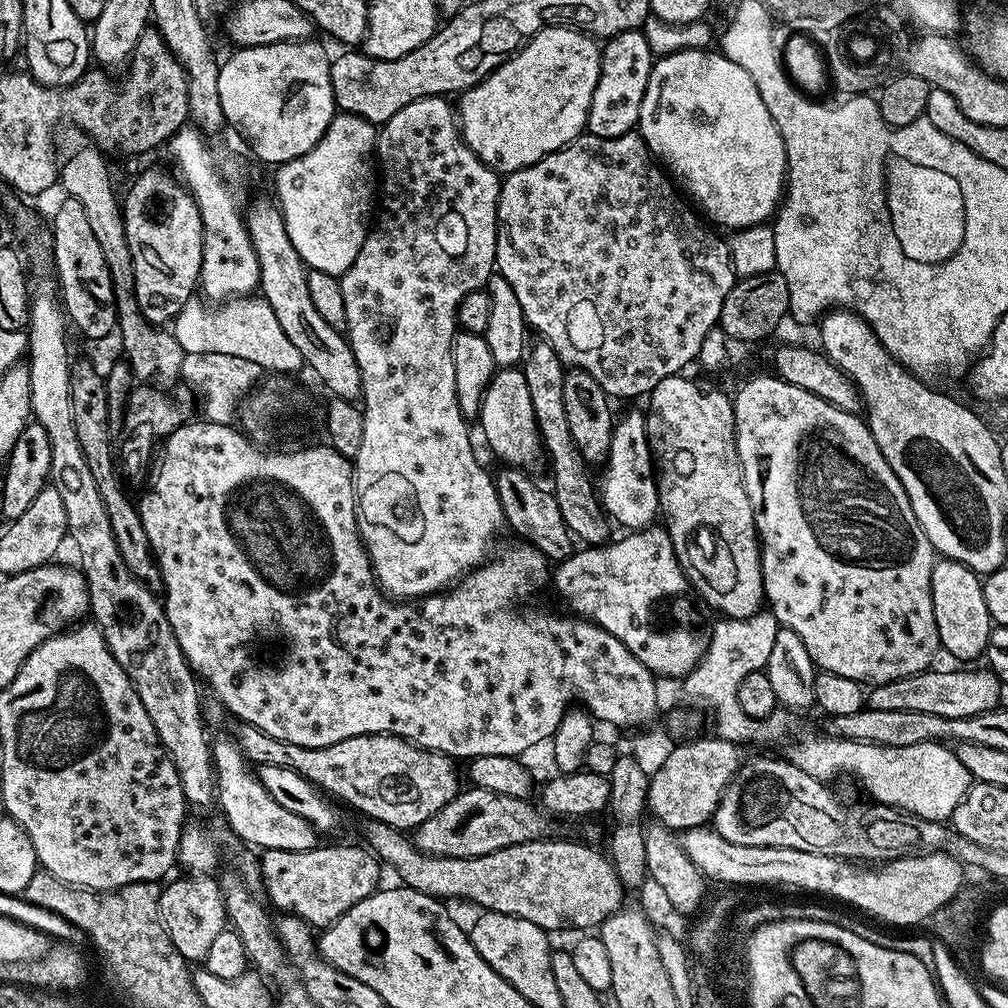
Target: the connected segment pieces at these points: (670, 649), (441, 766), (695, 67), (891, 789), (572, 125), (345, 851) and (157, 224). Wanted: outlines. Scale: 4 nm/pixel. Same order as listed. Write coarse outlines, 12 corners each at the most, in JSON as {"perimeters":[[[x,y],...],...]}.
{"perimeters":[[[667,527],[555,565],[573,613],[684,678],[710,621]],[[233,719],[252,766],[286,766],[368,820],[415,830],[457,761],[400,736],[307,748]],[[703,47],[653,63],[638,134],[709,221],[775,217],[782,134]],[[820,734],[786,756],[860,779],[875,803],[951,821],[974,783],[947,743],[883,748]],[[541,28],[459,97],[497,174],[587,129],[601,45]],[[364,846],[266,848],[264,888],[320,930],[377,891]],[[175,175],[123,194],[136,301],[175,321],[200,283],[204,227]]]}

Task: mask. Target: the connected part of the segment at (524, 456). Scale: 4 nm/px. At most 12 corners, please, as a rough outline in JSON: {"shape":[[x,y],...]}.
{"shape":[[501,367],[478,417],[484,440],[508,466],[542,456],[526,378]]}

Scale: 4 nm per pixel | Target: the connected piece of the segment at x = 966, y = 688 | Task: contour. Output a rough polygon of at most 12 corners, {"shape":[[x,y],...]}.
{"shape":[[919,672],[867,707],[970,718],[1001,707],[995,672]]}

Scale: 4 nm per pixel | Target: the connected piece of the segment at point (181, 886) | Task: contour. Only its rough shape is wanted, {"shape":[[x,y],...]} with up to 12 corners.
{"shape":[[184,874],[160,889],[160,921],[203,962],[228,920],[222,884]]}

